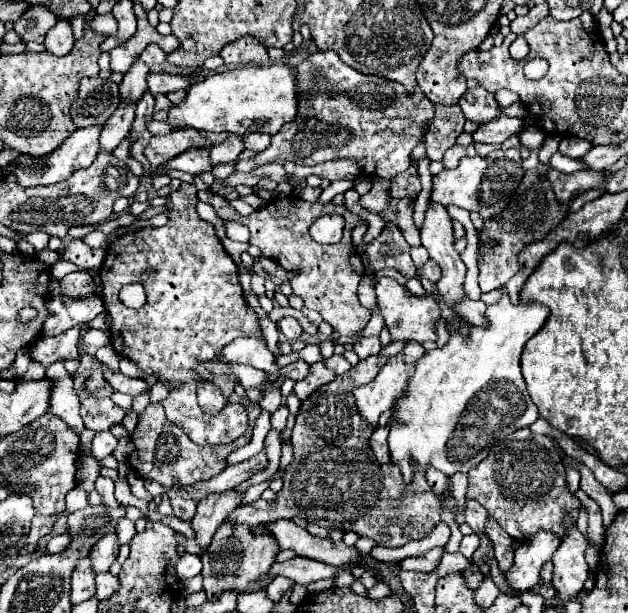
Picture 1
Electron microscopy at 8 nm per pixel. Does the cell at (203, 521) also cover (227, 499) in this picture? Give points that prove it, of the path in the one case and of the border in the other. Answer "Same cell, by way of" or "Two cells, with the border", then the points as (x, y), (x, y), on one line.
Same cell, by way of (209, 523)

